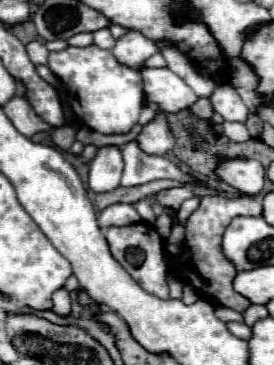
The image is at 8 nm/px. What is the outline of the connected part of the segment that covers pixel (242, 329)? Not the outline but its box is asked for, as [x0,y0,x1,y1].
[227,322,252,341]

